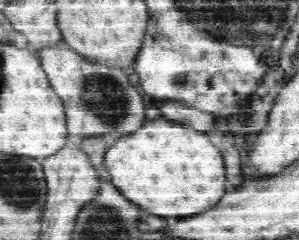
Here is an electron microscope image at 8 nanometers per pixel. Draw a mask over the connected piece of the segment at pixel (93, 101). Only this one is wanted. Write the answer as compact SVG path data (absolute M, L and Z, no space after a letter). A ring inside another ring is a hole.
M68 45L36 51L54 91L63 99L70 138L95 138L120 132L123 135L139 130L147 120L144 97L138 86L128 80L130 70L88 59Z

